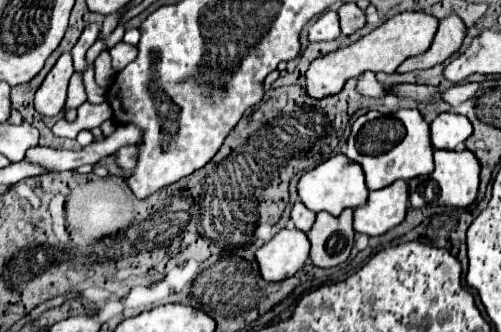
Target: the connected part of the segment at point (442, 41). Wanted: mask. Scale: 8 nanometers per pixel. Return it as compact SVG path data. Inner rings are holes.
M447 16L439 22L439 30L435 34L435 40L431 48L419 56L407 58L401 66L399 72L411 72L411 70L423 70L423 68L433 68L435 64L443 64L451 54L455 54L463 40L467 36L467 26L459 16Z

